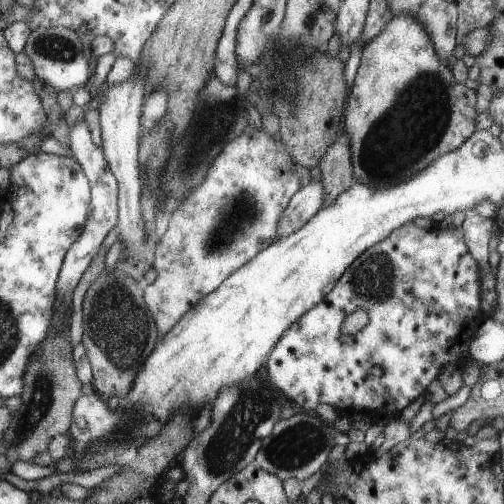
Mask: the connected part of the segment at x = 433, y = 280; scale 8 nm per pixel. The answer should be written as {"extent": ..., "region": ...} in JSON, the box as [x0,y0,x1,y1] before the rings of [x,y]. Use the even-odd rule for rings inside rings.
{"extent":[264,222,484,421],"region":[[[408,222],[407,225],[401,226],[396,229],[394,233],[390,234],[388,238],[383,241],[370,246],[365,250],[347,269],[347,272],[340,277],[338,284],[330,293],[324,297],[322,302],[308,310],[295,322],[290,329],[284,333],[282,340],[279,344],[271,350],[270,356],[266,360],[264,367],[265,375],[268,377],[268,382],[272,382],[272,386],[276,386],[280,392],[286,394],[287,402],[292,405],[298,404],[306,409],[307,413],[312,413],[316,410],[319,404],[330,404],[334,409],[340,410],[342,415],[346,417],[352,416],[354,412],[366,412],[368,421],[386,421],[392,417],[398,416],[398,412],[404,410],[411,402],[414,402],[420,396],[426,394],[428,386],[438,378],[440,370],[446,364],[456,364],[461,371],[468,373],[471,363],[473,363],[470,356],[470,343],[475,337],[476,330],[484,322],[484,313],[482,312],[482,300],[480,300],[480,266],[478,262],[472,258],[469,253],[468,245],[464,240],[464,228],[452,228],[452,230],[442,230],[435,226],[434,228],[422,229],[413,222]],[[358,308],[362,308],[368,314],[369,322],[360,331],[354,335],[344,335],[340,332],[340,326],[345,318],[352,314]]]}

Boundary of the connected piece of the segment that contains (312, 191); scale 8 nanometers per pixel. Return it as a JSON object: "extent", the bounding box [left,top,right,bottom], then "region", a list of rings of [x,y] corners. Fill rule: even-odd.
{"extent":[276,181,324,240],"region":[[[322,181],[310,182],[303,186],[298,193],[292,197],[290,204],[283,213],[282,221],[279,223],[276,240],[290,236],[292,232],[300,230],[302,226],[307,225],[312,217],[323,207],[324,186]]]}

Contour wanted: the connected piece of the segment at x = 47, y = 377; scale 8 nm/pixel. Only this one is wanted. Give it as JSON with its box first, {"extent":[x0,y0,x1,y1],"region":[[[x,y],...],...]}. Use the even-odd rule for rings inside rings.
{"extent":[4,328,84,466],"region":[[[72,328],[60,334],[58,338],[47,336],[40,348],[32,355],[25,376],[26,388],[22,405],[12,413],[12,422],[4,432],[4,446],[8,448],[6,456],[13,463],[26,461],[40,466],[53,466],[55,458],[50,454],[49,446],[58,435],[70,434],[74,422],[76,403],[84,397],[84,384],[78,378]]]}

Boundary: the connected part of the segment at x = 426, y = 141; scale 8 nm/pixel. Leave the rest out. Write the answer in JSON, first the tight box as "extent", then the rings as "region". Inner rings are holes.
{"extent":[343,14,476,188],"region":[[[394,14],[384,30],[363,48],[360,65],[347,97],[343,132],[350,138],[355,180],[390,188],[430,166],[436,158],[458,150],[474,134],[476,100],[466,85],[456,82],[452,70],[436,54],[431,34],[412,14]]]}

